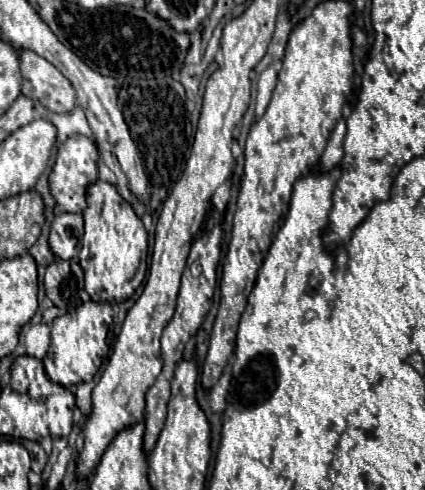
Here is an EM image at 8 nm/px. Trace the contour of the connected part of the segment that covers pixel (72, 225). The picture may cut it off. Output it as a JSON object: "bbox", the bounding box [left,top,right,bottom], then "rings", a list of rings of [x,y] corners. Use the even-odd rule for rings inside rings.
{"bbox":[49,213,83,259],"rings":[[[61,213],[55,217],[49,233],[49,245],[61,259],[73,259],[79,255],[79,237],[83,235],[83,215]]]}

